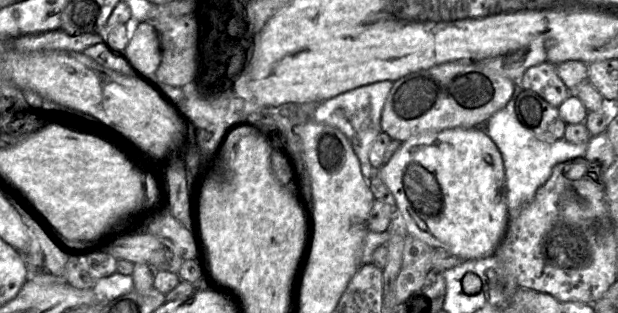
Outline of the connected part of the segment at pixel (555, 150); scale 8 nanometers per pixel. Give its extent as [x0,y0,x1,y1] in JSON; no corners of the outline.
[479,82,587,221]

